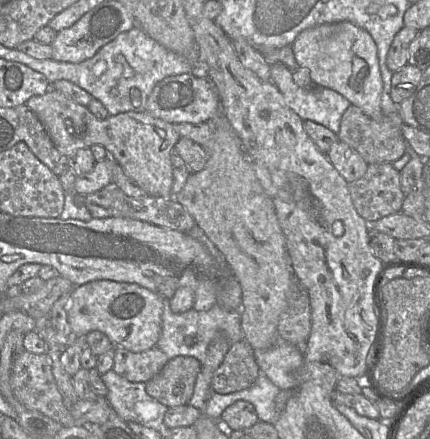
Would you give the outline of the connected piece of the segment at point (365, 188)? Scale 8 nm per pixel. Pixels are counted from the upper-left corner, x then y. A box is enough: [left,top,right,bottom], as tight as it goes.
[348,163,405,223]

